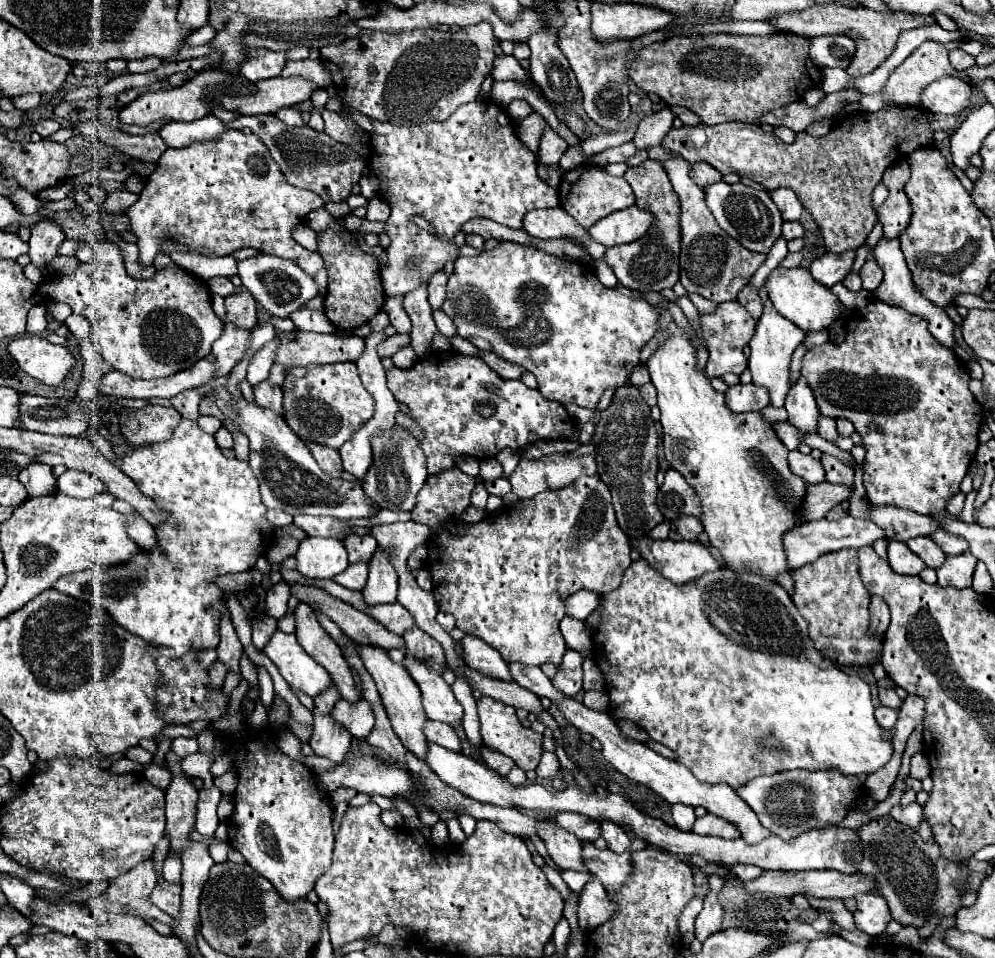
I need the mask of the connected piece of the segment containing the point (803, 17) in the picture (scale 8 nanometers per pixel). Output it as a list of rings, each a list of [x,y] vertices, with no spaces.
[[[816,6],[816,10],[802,10],[800,14],[782,14],[782,18],[772,18],[770,20],[774,26],[778,26],[778,30],[782,32],[792,32],[798,36],[818,36],[818,32],[824,34],[846,34],[846,32],[854,32],[860,36],[860,40],[856,40],[856,54],[852,58],[852,64],[848,66],[848,74],[852,78],[858,76],[866,76],[870,74],[874,68],[878,68],[896,48],[898,36],[904,30],[912,30],[912,28],[924,28],[924,26],[936,26],[936,18],[934,16],[920,16],[920,14],[908,14],[908,12],[876,12],[870,8],[846,8],[846,6]]]

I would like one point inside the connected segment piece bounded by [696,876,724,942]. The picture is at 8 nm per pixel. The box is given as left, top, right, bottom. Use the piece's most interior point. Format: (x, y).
(709, 921)

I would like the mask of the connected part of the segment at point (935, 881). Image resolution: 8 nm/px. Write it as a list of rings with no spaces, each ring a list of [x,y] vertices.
[[[892,816],[868,820],[854,832],[858,836],[854,842],[862,850],[858,872],[874,878],[876,894],[886,898],[892,920],[902,926],[922,928],[928,920],[954,916],[962,908],[962,896],[966,894],[970,876],[968,858],[962,862],[944,858],[934,838],[924,840],[916,830],[896,822]]]

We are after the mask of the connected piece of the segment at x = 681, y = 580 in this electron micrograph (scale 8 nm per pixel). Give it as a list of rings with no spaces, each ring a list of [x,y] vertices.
[[[638,538],[630,540],[644,560],[648,560],[664,578],[674,584],[688,584],[704,576],[706,572],[720,570],[720,562],[700,542],[674,542]]]

